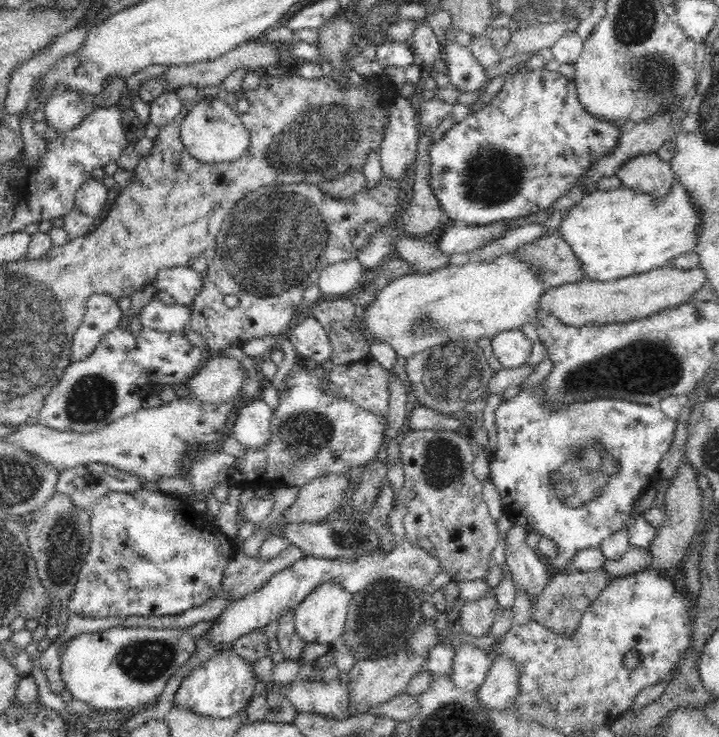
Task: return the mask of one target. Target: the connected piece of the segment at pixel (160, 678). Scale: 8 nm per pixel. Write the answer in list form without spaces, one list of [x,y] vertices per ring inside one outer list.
[[[114,627],[80,634],[64,645],[61,656],[61,673],[66,696],[86,702],[98,711],[136,710],[157,700],[168,680],[190,660],[195,650],[196,639],[190,631],[181,627],[162,630],[150,627]]]

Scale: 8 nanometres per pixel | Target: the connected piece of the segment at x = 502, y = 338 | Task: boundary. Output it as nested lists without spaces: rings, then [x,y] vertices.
[[[506,330],[492,339],[492,347],[502,367],[512,369],[527,364],[533,344],[521,330]]]

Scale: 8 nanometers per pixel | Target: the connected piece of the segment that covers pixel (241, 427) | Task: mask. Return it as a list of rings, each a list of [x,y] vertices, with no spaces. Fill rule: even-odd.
[[[262,398],[242,399],[232,416],[231,433],[246,448],[264,450],[270,442],[273,410]]]

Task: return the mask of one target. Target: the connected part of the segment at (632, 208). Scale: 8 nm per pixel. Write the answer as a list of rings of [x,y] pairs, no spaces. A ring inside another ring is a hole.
[[[675,176],[670,192],[662,200],[624,186],[612,190],[596,188],[567,210],[557,231],[572,247],[585,278],[606,282],[664,267],[672,259],[695,250],[699,233],[699,212]]]

